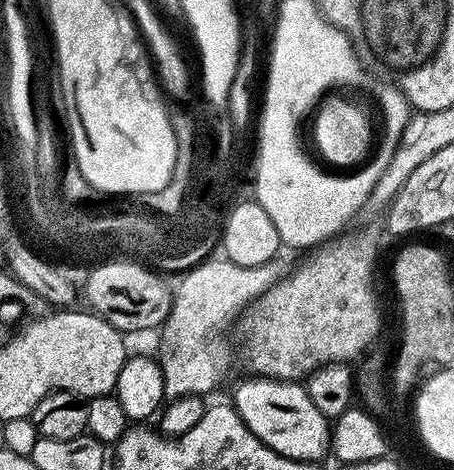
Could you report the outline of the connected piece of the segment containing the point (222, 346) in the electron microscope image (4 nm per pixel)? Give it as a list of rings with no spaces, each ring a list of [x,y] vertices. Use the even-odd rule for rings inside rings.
[[[210,258],[180,277],[181,282],[173,292],[172,309],[158,331],[160,346],[158,352],[155,352],[155,359],[163,374],[166,401],[185,396],[210,395],[209,392],[224,380],[233,364],[233,346],[223,338],[229,324],[235,317],[238,319],[245,308],[262,296],[285,273],[285,266],[277,258],[258,267],[241,267],[237,263],[231,263],[228,258],[220,259]]]

